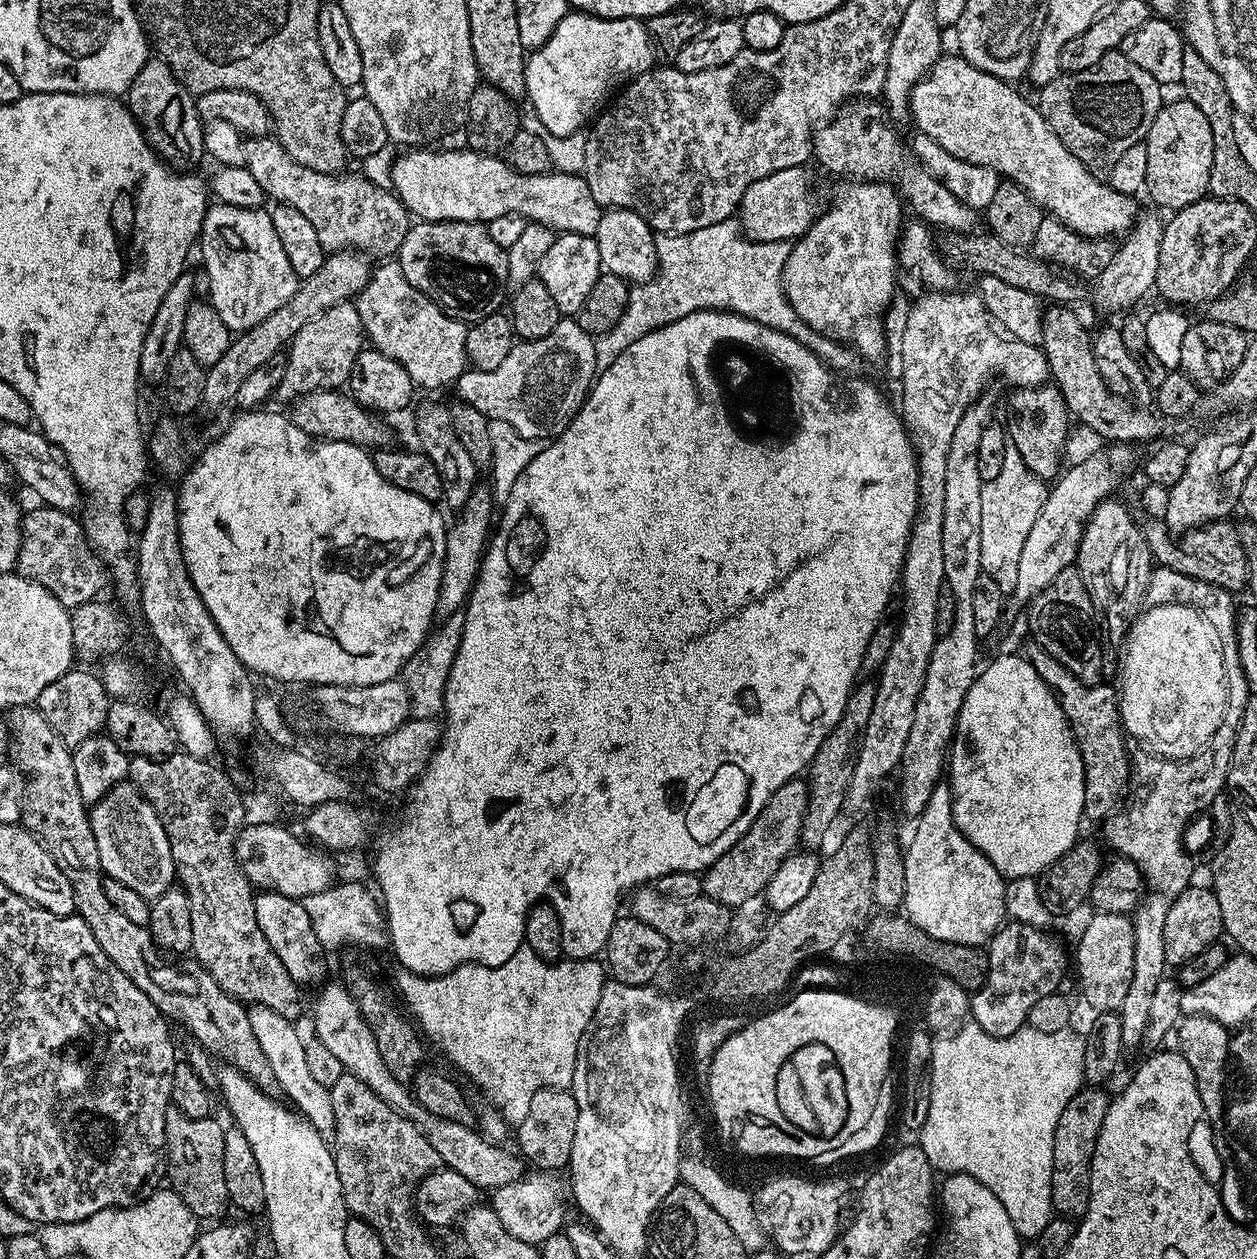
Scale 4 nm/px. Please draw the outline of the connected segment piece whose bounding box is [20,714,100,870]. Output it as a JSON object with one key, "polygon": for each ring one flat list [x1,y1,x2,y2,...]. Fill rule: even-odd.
{"polygon":[[39,714,24,720,24,737,20,740,20,760,23,771,36,783,36,797,31,797,30,807,22,821,53,858,62,866,75,868,100,868,98,847,89,820,89,809,82,802,78,778,72,761,72,749,54,734,54,730]]}

